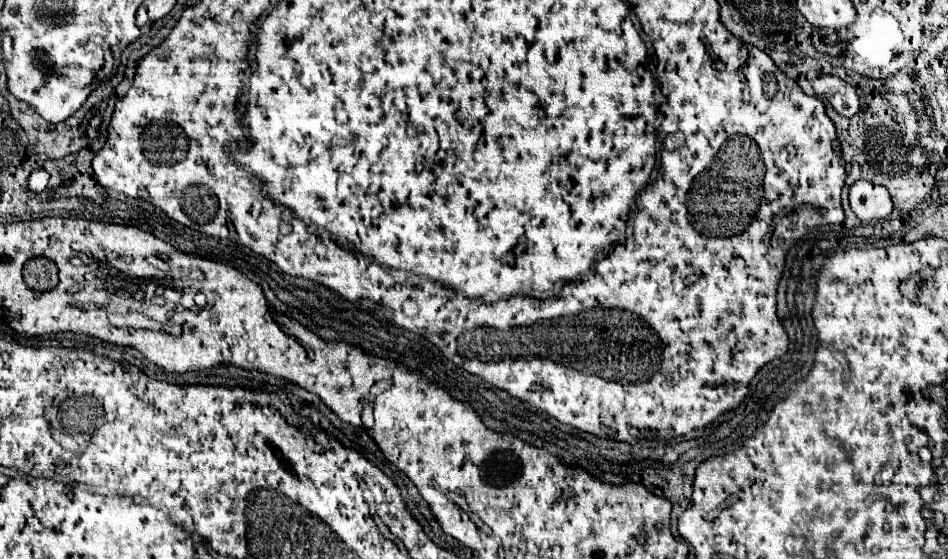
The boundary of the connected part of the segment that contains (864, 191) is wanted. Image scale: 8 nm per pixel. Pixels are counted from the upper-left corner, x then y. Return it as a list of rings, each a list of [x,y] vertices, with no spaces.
[[[855,181],[849,189],[849,201],[861,221],[887,219],[893,211],[889,191],[881,185],[873,185],[871,181]]]

